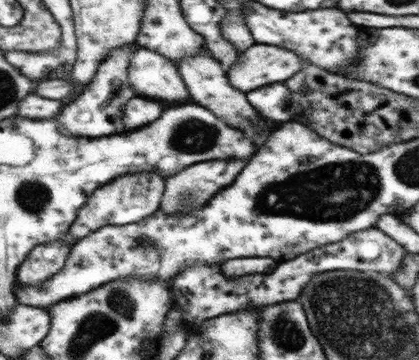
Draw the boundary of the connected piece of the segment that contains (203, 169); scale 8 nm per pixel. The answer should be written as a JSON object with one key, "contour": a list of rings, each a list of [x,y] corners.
{"contour":[[[242,159],[211,160],[184,168],[182,172],[166,180],[166,190],[164,190],[160,208],[166,212],[188,212],[188,210],[204,206],[218,190],[223,190],[228,184],[234,183],[236,176],[247,166],[247,161]]]}

